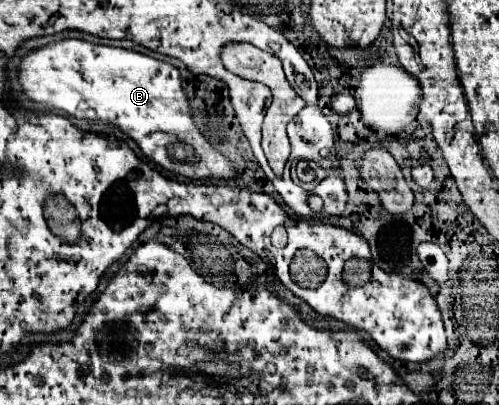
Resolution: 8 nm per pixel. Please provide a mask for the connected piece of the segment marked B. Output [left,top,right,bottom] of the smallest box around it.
[17,38,241,180]

